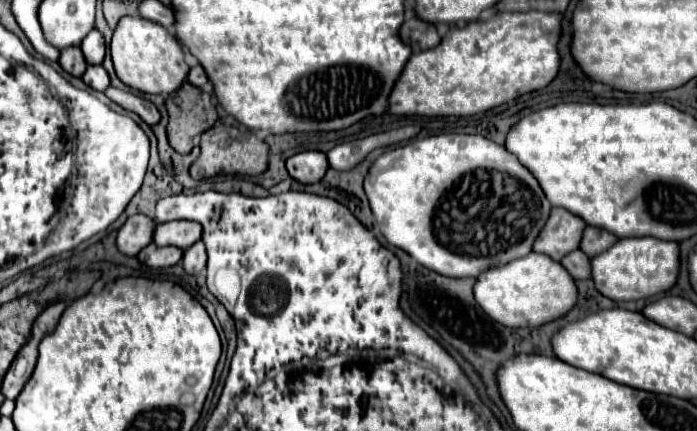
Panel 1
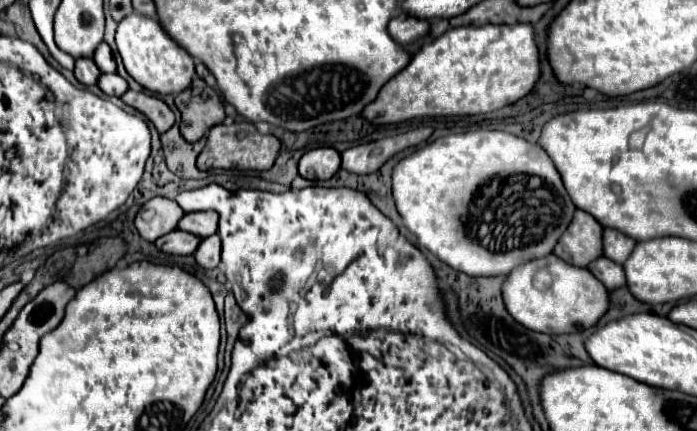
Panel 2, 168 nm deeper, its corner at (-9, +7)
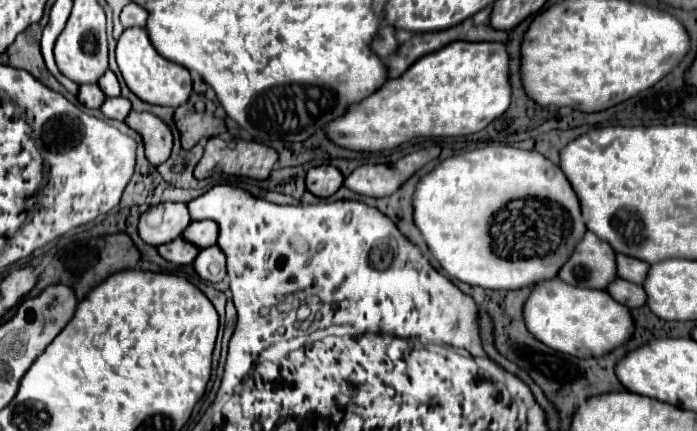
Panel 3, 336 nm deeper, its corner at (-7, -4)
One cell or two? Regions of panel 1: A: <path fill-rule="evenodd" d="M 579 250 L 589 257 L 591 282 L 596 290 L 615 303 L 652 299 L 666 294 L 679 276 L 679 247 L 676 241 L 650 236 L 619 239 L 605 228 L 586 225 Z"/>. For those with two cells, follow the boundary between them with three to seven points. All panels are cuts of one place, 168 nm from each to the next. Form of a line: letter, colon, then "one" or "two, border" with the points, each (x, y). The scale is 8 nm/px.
A: two, border (618, 239), (606, 249), (589, 257)

